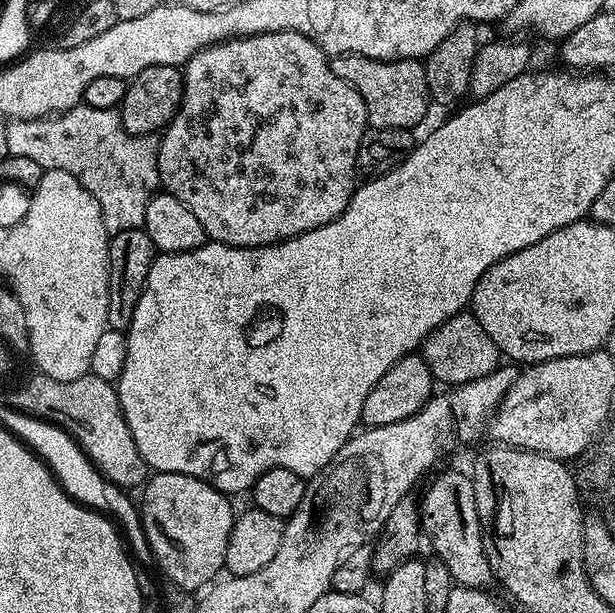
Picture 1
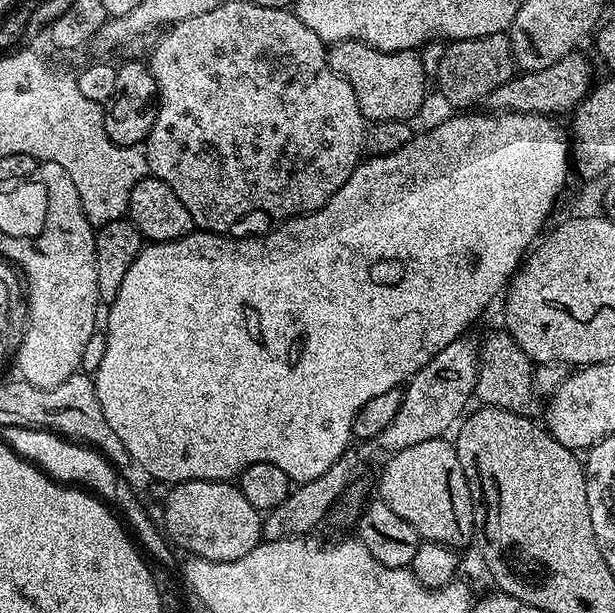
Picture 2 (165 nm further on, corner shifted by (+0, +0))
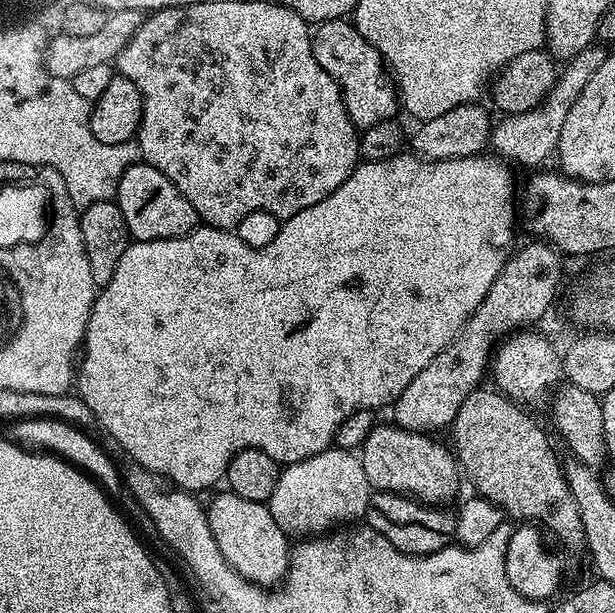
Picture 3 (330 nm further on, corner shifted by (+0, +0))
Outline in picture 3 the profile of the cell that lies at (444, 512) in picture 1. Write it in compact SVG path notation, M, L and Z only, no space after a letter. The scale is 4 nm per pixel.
M387 423L373 428L358 452L370 488L378 492L400 492L433 506L447 505L447 500L455 498L460 480L462 484L462 472L453 449L447 443L444 445L432 440L436 438L431 435Z

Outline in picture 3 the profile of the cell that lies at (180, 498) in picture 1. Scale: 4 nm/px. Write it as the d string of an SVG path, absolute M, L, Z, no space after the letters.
M230 490L223 491L217 491L217 496L207 501L206 511L208 529L210 534L214 534L214 542L218 542L218 550L222 550L224 560L251 584L270 586L279 583L288 572L289 535L274 522L267 504L250 502L250 498L242 498Z

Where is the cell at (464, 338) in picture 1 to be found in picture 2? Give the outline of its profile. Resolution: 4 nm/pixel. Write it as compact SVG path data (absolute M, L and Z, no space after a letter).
M499 330L493 336L488 336L478 348L480 369L476 379L475 399L481 405L490 408L505 408L508 412L517 412L520 416L533 418L541 415L542 404L539 404L538 393L534 383L534 361L514 342L507 331Z

